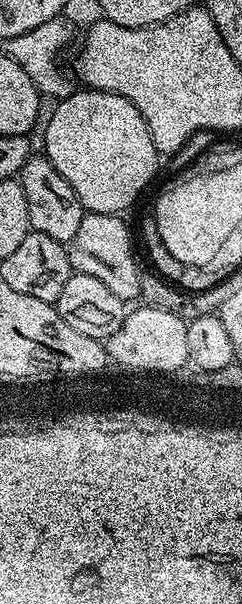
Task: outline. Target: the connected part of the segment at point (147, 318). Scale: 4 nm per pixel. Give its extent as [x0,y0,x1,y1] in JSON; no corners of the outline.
[106,307,189,375]

